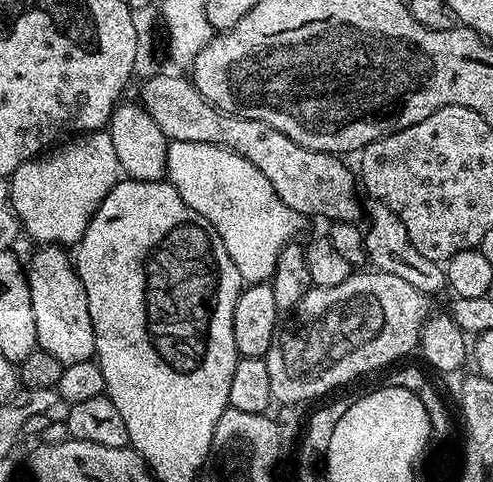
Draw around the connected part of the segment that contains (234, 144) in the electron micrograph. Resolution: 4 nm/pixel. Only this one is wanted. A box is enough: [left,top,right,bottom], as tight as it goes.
[138,74,361,223]

